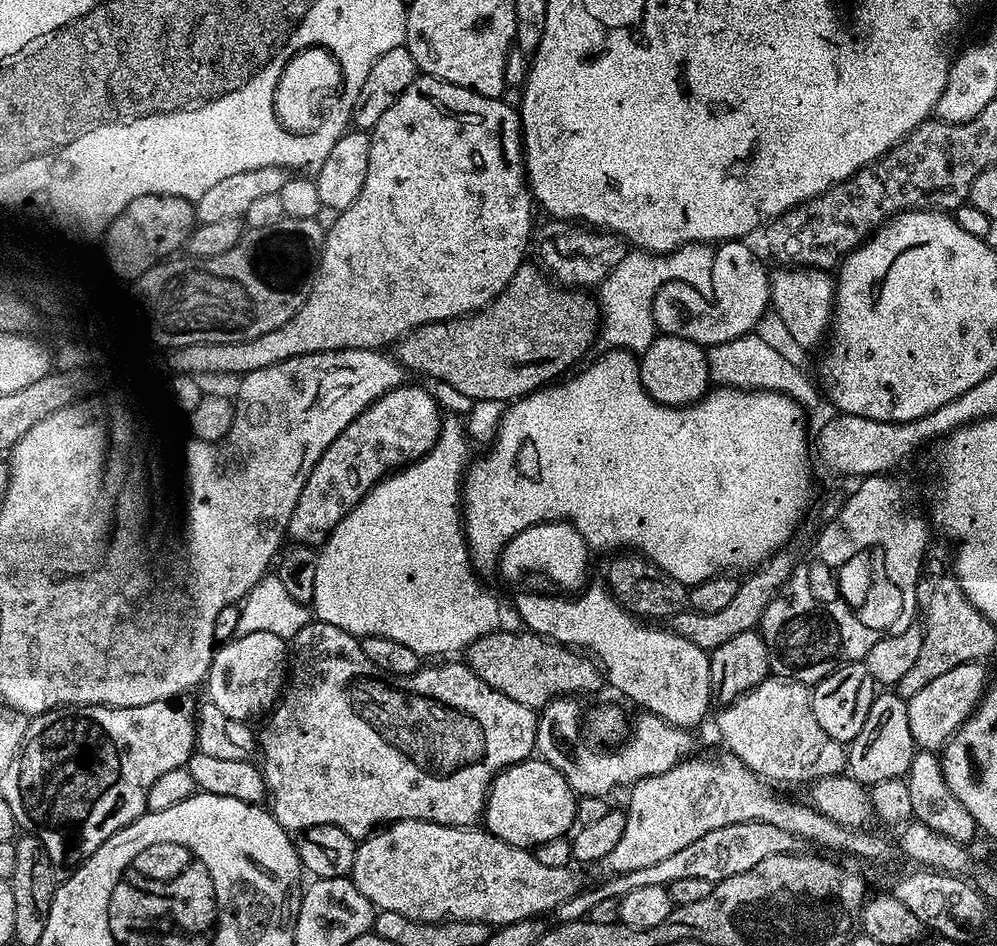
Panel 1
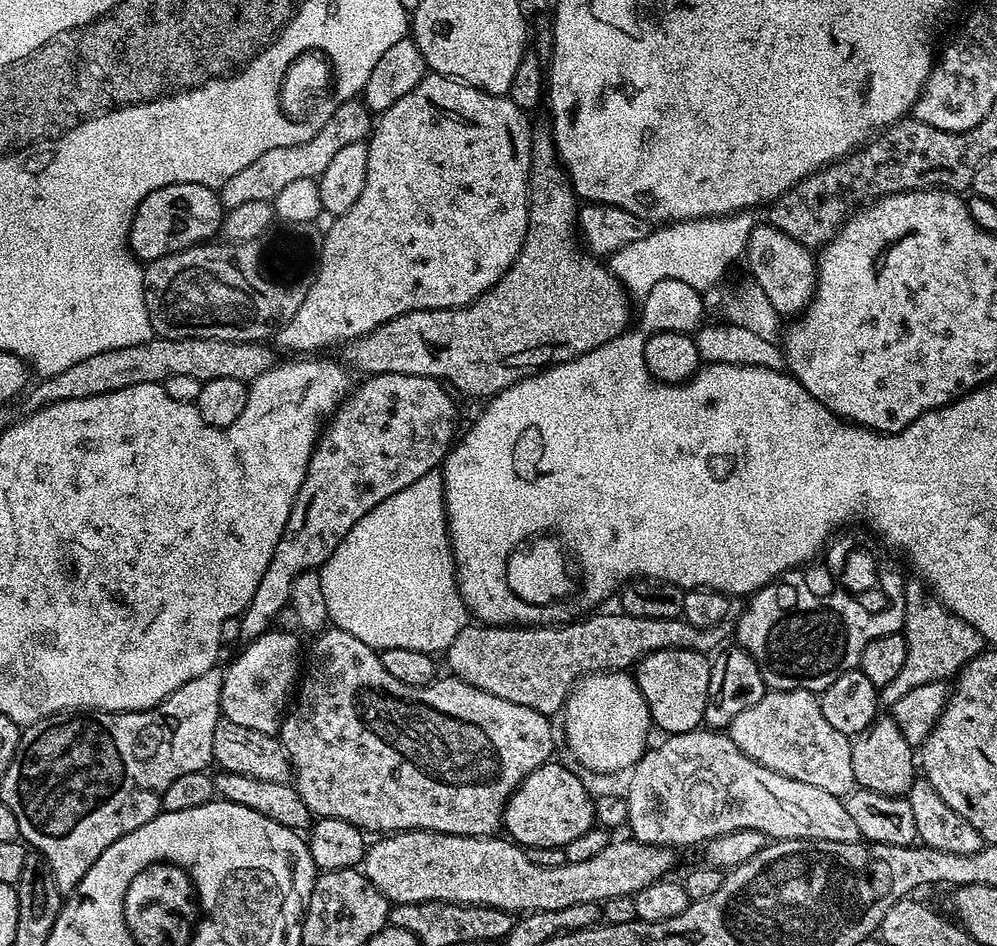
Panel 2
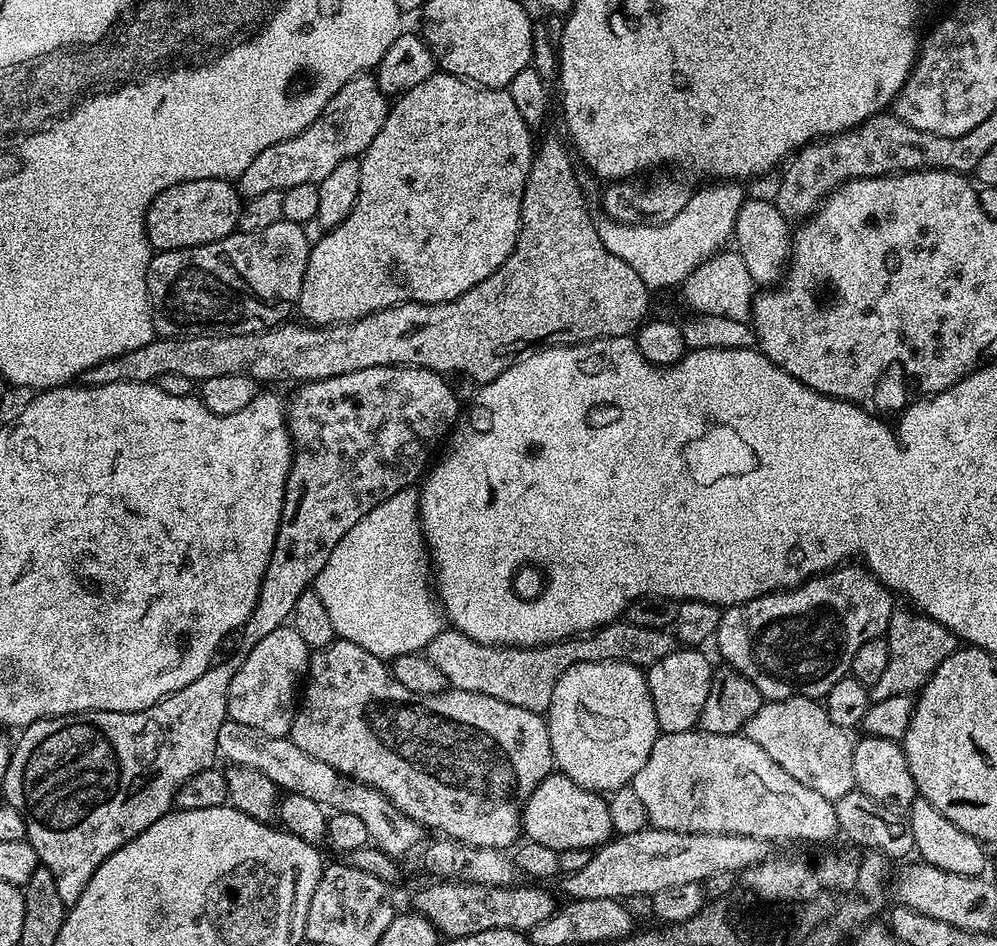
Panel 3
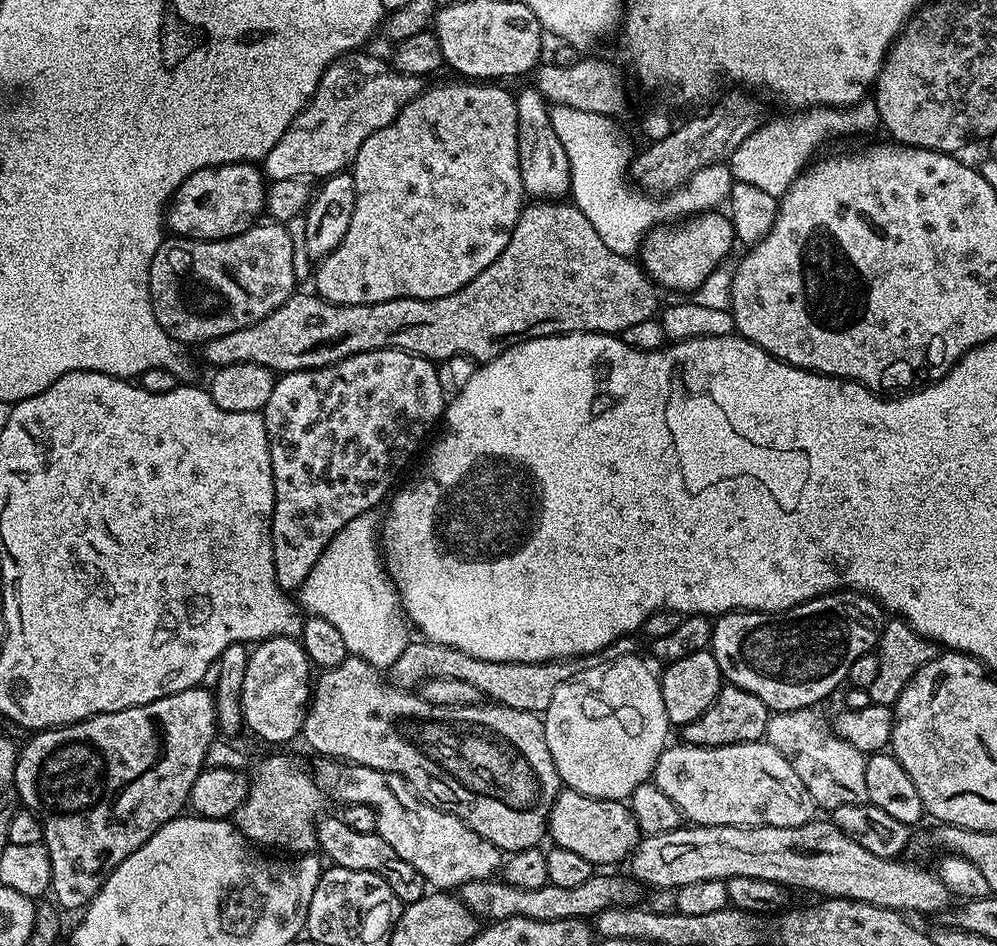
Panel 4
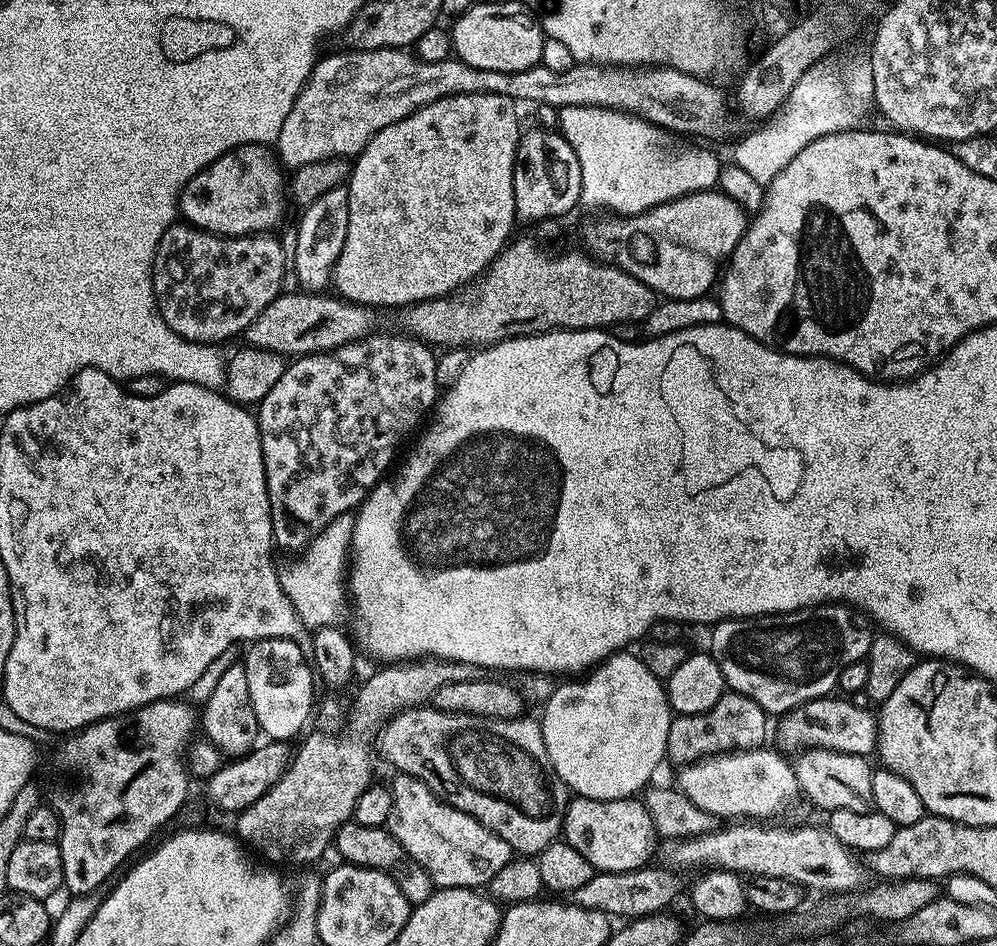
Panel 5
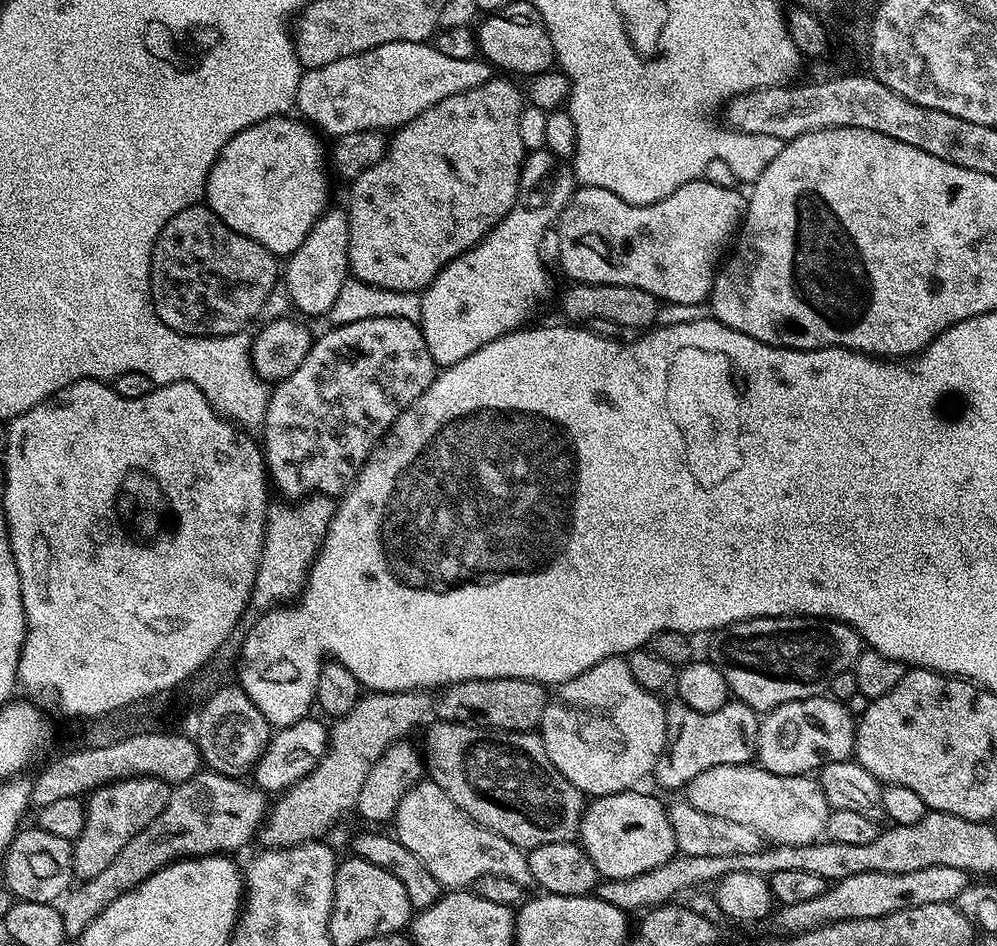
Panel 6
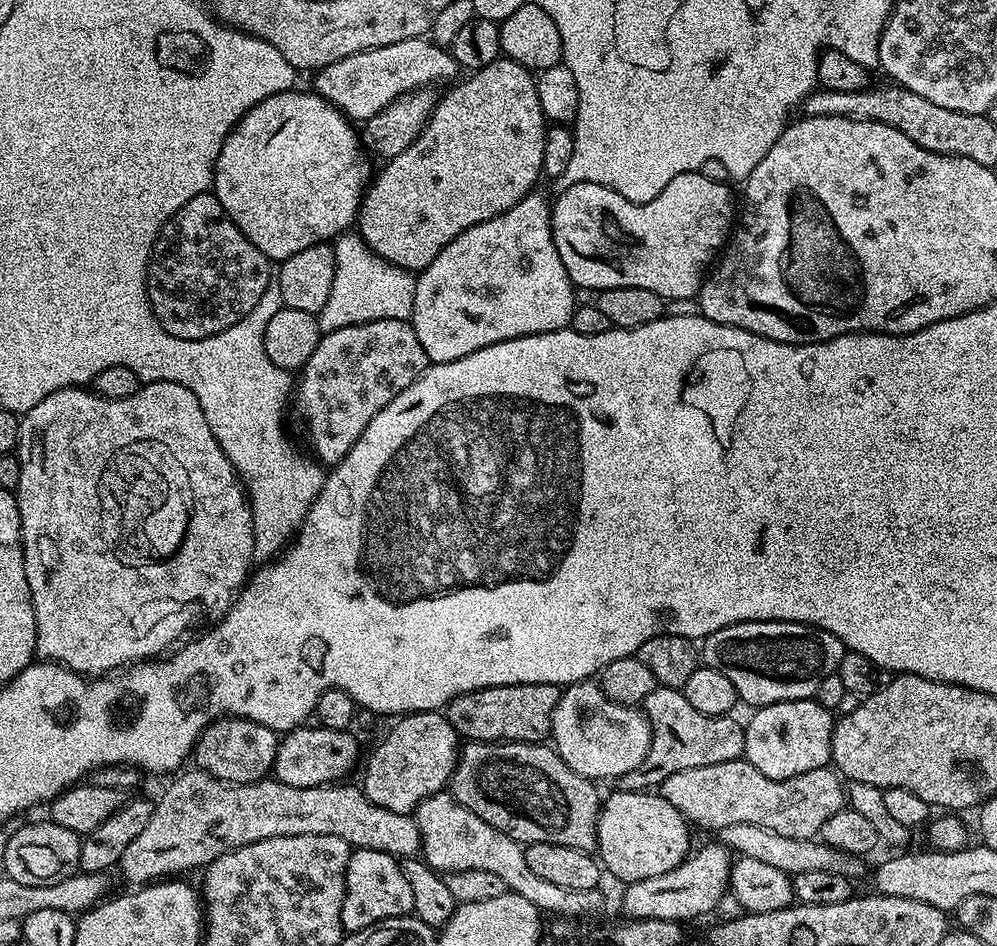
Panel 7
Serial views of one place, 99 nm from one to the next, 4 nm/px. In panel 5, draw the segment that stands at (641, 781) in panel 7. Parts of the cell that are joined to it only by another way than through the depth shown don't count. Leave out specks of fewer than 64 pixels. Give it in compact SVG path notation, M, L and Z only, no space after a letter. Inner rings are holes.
M728 690L722 698L718 698L715 706L709 712L682 716L673 715L670 734L668 735L669 761L673 760L676 766L689 766L707 760L711 756L723 756L730 752L749 752L752 748L759 748L765 743L764 735L769 735L769 713L758 706L750 698Z

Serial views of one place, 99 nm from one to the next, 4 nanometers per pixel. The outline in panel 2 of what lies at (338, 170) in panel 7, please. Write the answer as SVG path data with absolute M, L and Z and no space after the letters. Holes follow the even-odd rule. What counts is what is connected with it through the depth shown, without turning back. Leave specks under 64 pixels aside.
M167 184L142 198L132 219L128 247L141 262L151 262L211 241L221 231L226 209L219 191L207 184Z

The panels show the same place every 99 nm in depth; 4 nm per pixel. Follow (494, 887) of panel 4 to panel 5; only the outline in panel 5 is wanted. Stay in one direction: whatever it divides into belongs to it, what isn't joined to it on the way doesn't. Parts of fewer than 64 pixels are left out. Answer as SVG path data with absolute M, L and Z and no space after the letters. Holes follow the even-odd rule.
M668 866L652 867L635 868L629 872L596 872L590 882L578 886L574 902L586 910L605 912L609 918L624 916L625 921L671 909L671 904L680 892L680 880L676 877L678 875Z

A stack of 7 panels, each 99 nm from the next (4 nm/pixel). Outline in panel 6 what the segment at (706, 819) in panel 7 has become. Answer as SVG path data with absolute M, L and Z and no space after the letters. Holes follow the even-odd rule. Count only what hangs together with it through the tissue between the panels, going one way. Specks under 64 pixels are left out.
M756 762L710 766L710 770L702 770L698 778L694 778L687 784L686 798L690 806L694 806L696 810L702 810L704 814L714 814L714 818L726 818L726 822L738 822L742 826L750 826L750 830L758 830L758 834L769 845L802 846L817 843L824 836L824 827L830 811L828 799L819 779L811 775L779 776L773 772L767 772Z

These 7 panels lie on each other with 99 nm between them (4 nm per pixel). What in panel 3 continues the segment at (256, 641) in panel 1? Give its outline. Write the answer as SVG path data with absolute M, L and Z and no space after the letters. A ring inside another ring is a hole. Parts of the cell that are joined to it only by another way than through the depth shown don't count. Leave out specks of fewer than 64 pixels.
M290 626L266 634L262 642L247 649L238 674L230 682L228 714L242 726L250 726L261 736L287 737L292 731L292 718L298 707L298 689L305 679L310 650Z

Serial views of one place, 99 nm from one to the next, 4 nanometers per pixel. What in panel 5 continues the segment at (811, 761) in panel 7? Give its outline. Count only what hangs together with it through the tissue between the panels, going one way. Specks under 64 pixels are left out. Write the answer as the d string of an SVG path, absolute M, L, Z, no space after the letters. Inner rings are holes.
M848 698L832 699L808 700L779 717L780 725L777 728L775 725L774 736L776 732L776 740L785 753L799 754L810 748L825 748L865 758L875 753L876 716L869 710L852 706Z

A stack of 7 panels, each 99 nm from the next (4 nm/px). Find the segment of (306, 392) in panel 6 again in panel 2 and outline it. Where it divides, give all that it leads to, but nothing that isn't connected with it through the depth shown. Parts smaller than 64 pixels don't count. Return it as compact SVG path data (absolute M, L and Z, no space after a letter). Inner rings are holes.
M377 372L359 384L360 381L351 389L350 395L327 421L316 441L306 478L294 498L290 518L282 530L274 558L270 558L270 566L266 566L266 574L262 582L258 582L258 590L254 590L254 598L239 617L241 641L256 640L263 632L269 631L289 607L294 578L323 566L342 538L346 538L346 534L365 514L386 498L398 494L398 490L406 490L406 486L418 482L418 478L427 472L437 471L453 447L456 404L452 401L453 393L441 381L431 380L428 376Z

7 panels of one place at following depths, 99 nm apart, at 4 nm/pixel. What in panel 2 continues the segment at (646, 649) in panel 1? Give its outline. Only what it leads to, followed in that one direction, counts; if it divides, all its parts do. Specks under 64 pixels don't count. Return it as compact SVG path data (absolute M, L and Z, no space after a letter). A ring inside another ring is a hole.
M681 648L655 652L635 665L634 675L648 704L653 725L657 729L660 727L664 734L695 732L704 724L710 686L710 660L705 653Z

